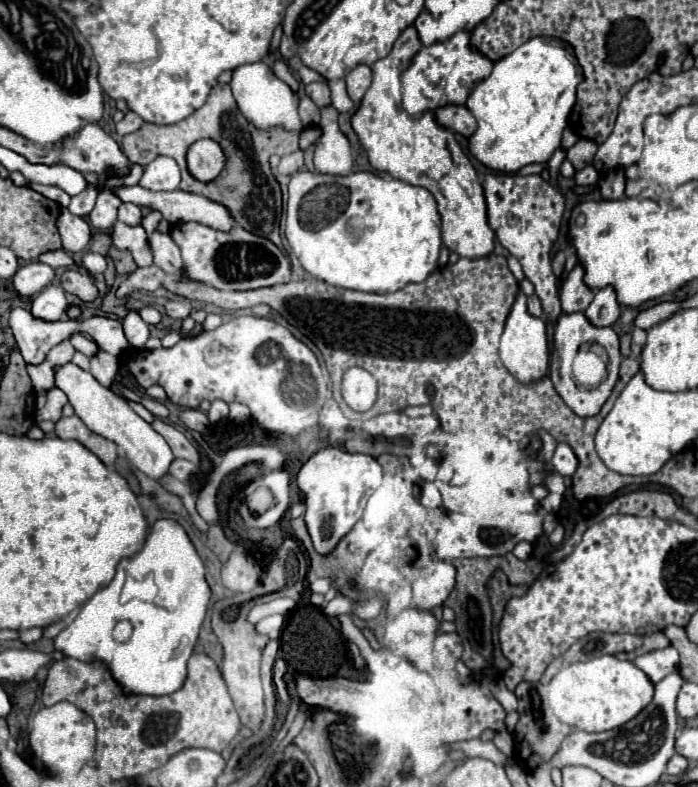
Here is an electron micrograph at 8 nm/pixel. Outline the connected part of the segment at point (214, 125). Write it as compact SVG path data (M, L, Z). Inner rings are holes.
M214 85L206 103L200 109L196 109L192 115L188 115L184 121L178 121L174 125L144 123L136 133L124 135L122 151L132 163L138 163L142 167L148 165L148 161L152 161L158 155L168 155L168 157L176 159L180 165L180 171L182 171L182 183L180 183L182 191L198 193L198 195L210 197L212 201L226 205L228 211L232 213L236 225L244 227L246 231L250 231L254 235L262 233L262 237L270 239L288 257L286 249L280 243L280 233L278 233L278 223L280 223L280 213L282 213L280 187L268 167L268 157L272 153L276 153L276 155L294 153L298 149L298 139L300 139L300 135L296 131L286 131L282 127L272 127L268 131L252 129L248 119L242 117L240 109L232 97L230 87ZM200 137L216 139L228 157L226 167L220 173L220 177L210 183L202 183L186 171L186 159L184 159L186 149L192 141L196 141Z

